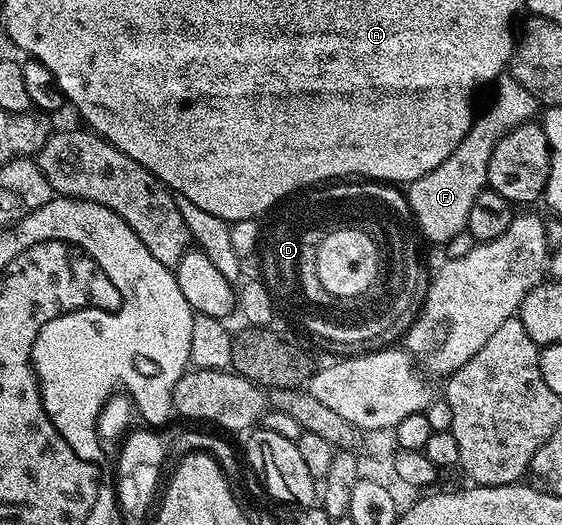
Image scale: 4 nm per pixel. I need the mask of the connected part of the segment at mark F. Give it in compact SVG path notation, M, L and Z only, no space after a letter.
M500 76L494 88L495 101L480 116L478 113L474 117L471 128L453 150L453 154L449 154L449 158L445 158L445 162L441 162L437 170L429 170L429 174L406 185L405 195L410 215L415 218L416 226L423 231L424 241L432 240L439 246L445 246L449 238L453 238L453 234L465 231L469 222L469 209L473 207L473 198L477 198L477 194L481 194L488 187L487 158L493 154L496 139L504 136L509 126L536 119L536 97L521 82L515 80L514 76Z

